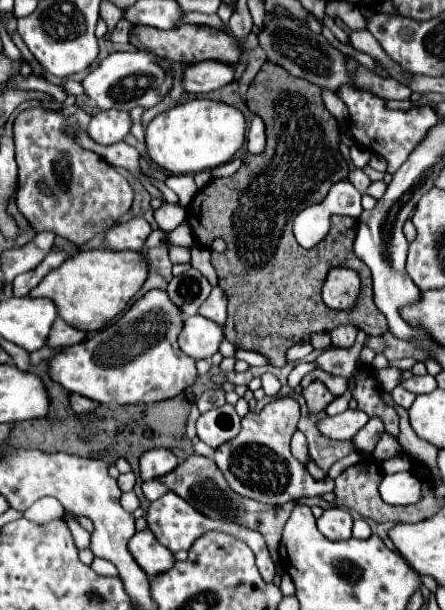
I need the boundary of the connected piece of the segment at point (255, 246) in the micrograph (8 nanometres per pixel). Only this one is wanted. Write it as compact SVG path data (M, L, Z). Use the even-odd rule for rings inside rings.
M265 62L249 84L247 106L265 120L265 152L249 158L233 176L211 180L187 206L187 222L203 248L209 248L215 238L223 238L227 244L225 252L211 252L219 286L229 298L225 338L237 348L269 356L271 366L285 366L285 352L293 344L311 342L313 332L331 332L341 324L363 328L369 336L387 332L385 316L373 304L371 272L353 254L359 220L333 216L329 234L309 252L301 250L291 230L291 218L299 212L299 206L321 202L329 186L349 176L347 162L337 148L339 124L325 108L321 88L291 76L279 64ZM301 252L305 254L303 258L299 256ZM297 258L301 268L305 264L305 274L299 274ZM333 266L349 266L361 276L359 304L351 312L335 312L321 302L321 284L325 282L325 272ZM257 268L269 268L269 274L253 278L251 272Z

